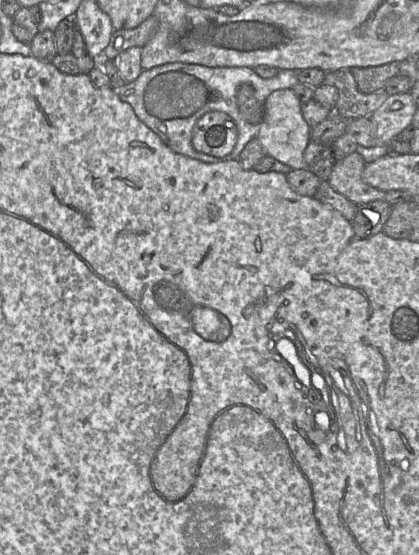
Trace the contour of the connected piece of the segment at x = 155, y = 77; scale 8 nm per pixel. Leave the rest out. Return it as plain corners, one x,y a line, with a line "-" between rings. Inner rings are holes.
173,62
143,70
136,80
114,90
122,101
131,105
136,116
174,152
203,162
216,163
238,159
246,144
256,138
259,130
258,125
246,122
239,112
236,93
240,86
251,85
254,88
255,98
265,103
266,98
272,92
285,88
292,89
298,83
297,71
294,70
279,70
276,76
264,79
249,67
207,67
-
211,111
227,113
238,130
237,142
232,152
225,158
198,152
192,146
195,123

